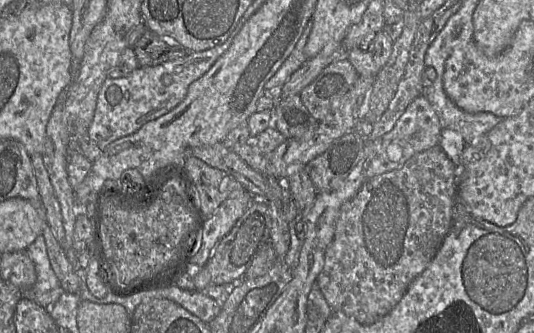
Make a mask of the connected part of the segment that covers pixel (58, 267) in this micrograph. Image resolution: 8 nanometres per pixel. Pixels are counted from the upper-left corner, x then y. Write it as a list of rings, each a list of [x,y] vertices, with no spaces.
[[[45,224],[42,235],[45,238],[47,254],[62,288],[69,293],[79,293],[83,276],[68,259],[66,251],[56,239],[49,224]]]

